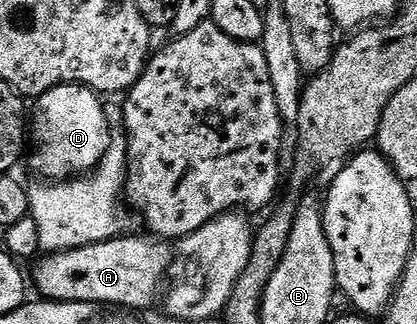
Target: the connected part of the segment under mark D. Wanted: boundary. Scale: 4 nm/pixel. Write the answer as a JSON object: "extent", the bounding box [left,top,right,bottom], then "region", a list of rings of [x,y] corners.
{"extent":[30,83,108,181],"region":[[[63,83],[35,100],[36,112],[30,115],[30,139],[36,142],[32,167],[40,177],[48,181],[68,181],[99,165],[108,148],[108,122],[104,116],[105,104],[100,103],[100,99],[90,87]]]}

